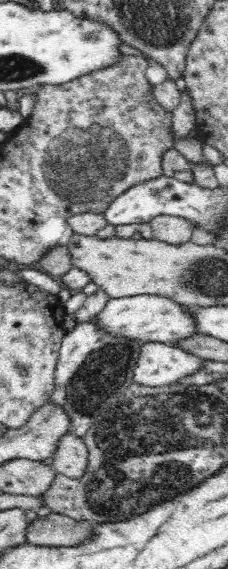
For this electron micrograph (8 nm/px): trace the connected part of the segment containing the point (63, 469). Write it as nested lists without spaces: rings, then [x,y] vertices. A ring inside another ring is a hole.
[[[73,434],[65,435],[53,455],[52,468],[59,474],[77,479],[88,470],[89,456],[84,440]]]

